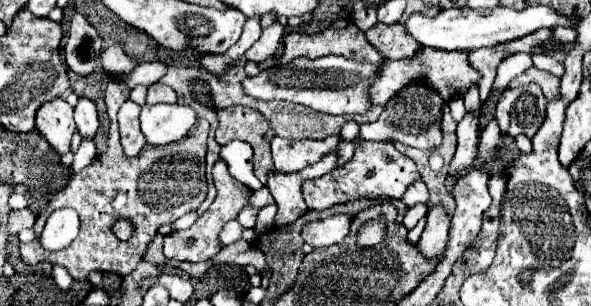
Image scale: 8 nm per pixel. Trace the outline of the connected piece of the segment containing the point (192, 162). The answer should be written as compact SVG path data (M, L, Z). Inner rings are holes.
M123 80L109 82L105 90L105 104L110 120L107 152L95 158L81 172L77 172L63 190L53 194L45 214L39 214L33 226L35 240L29 244L21 244L23 262L37 264L47 260L51 264L61 264L69 270L69 274L75 280L87 280L89 272L93 270L115 272L119 276L131 274L131 270L135 270L135 266L143 260L147 246L155 238L157 230L163 224L171 224L183 214L197 210L205 200L207 196L205 152L207 152L209 122L197 118L197 126L193 126L191 132L185 138L177 140L175 144L167 144L167 146L145 144L139 156L127 158L123 154L120 134L117 130L117 110L127 98L129 98L129 88ZM63 206L77 210L81 218L81 230L79 236L67 248L49 254L47 250L43 250L39 236L43 232L47 216L51 216L51 212ZM119 216L131 220L135 225L135 234L127 242L117 240L115 234L111 232L111 226Z

